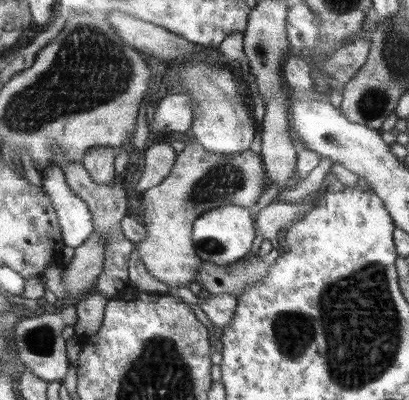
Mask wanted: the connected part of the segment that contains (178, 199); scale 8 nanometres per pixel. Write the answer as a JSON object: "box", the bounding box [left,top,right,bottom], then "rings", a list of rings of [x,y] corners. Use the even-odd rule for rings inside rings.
{"box":[136,135,268,290],"rings":[[[189,135],[185,147],[176,155],[172,172],[159,185],[144,191],[144,218],[141,222],[147,228],[147,236],[136,249],[145,269],[171,290],[188,287],[202,261],[193,247],[193,222],[202,213],[216,207],[233,204],[254,208],[268,184],[259,154],[250,149],[231,155],[213,153]]]}

